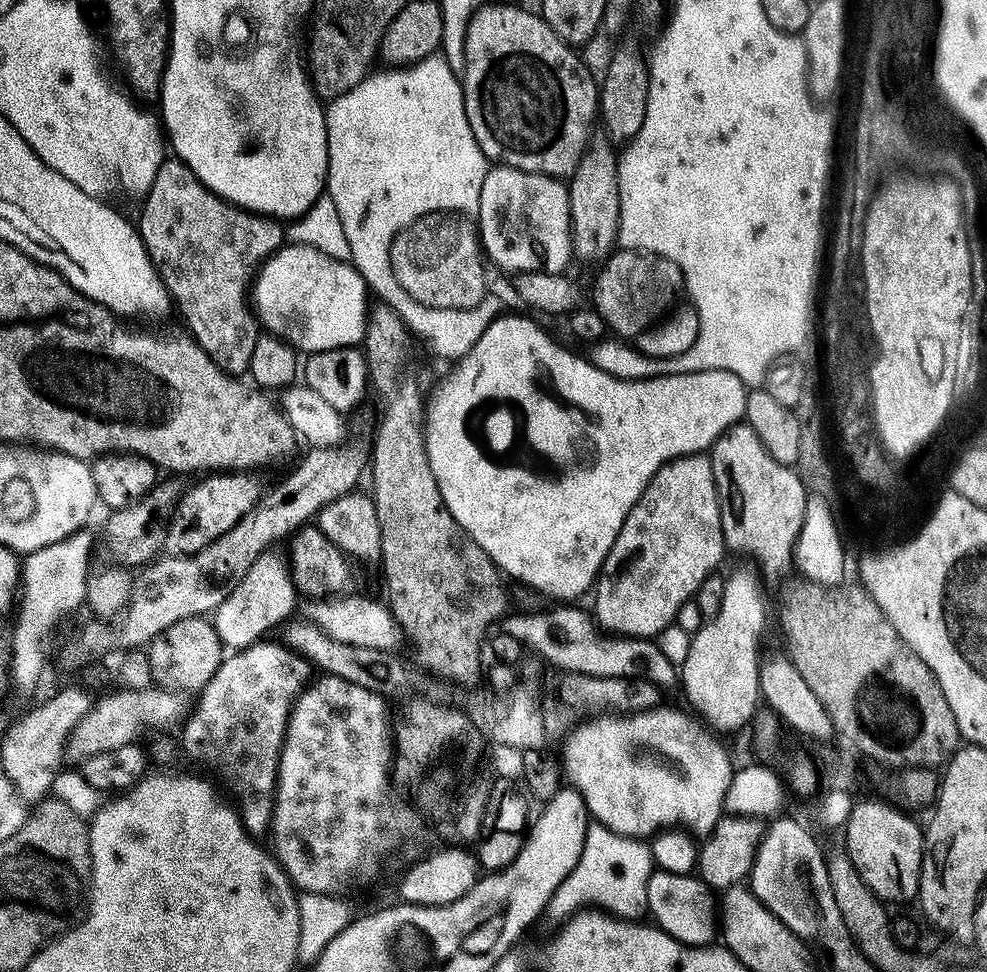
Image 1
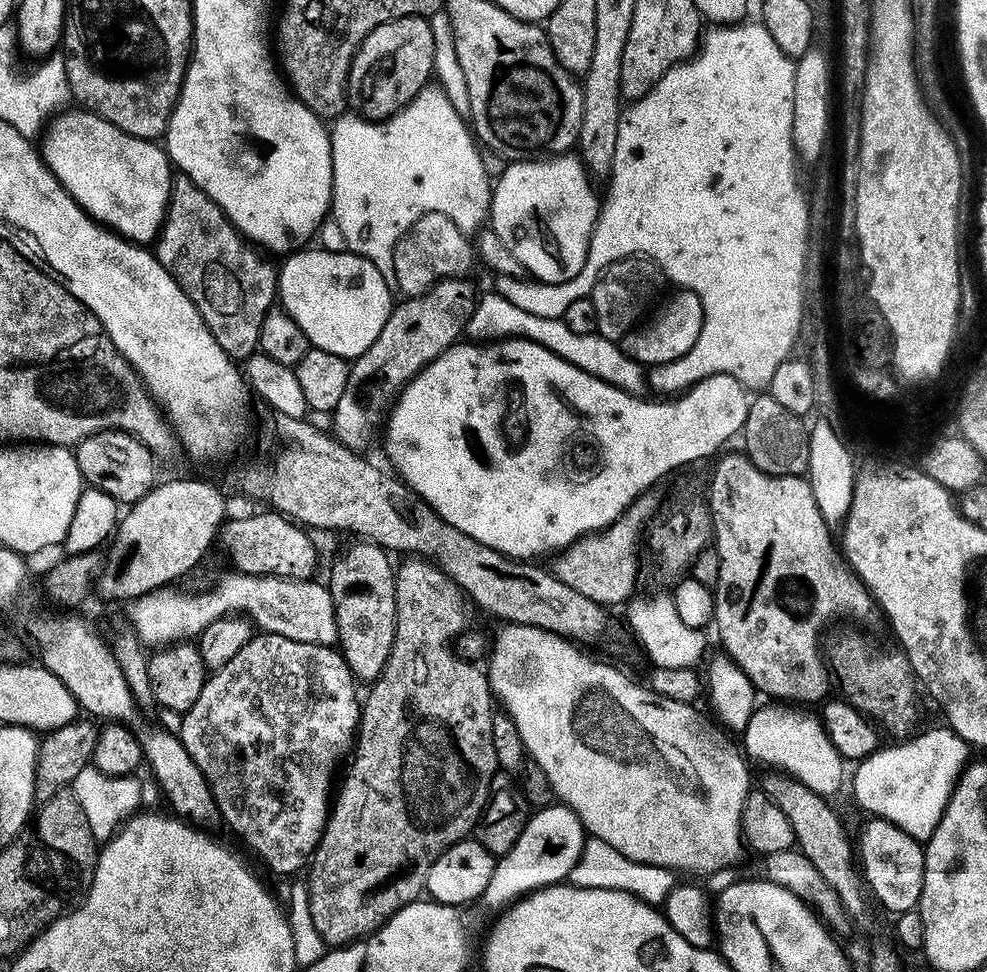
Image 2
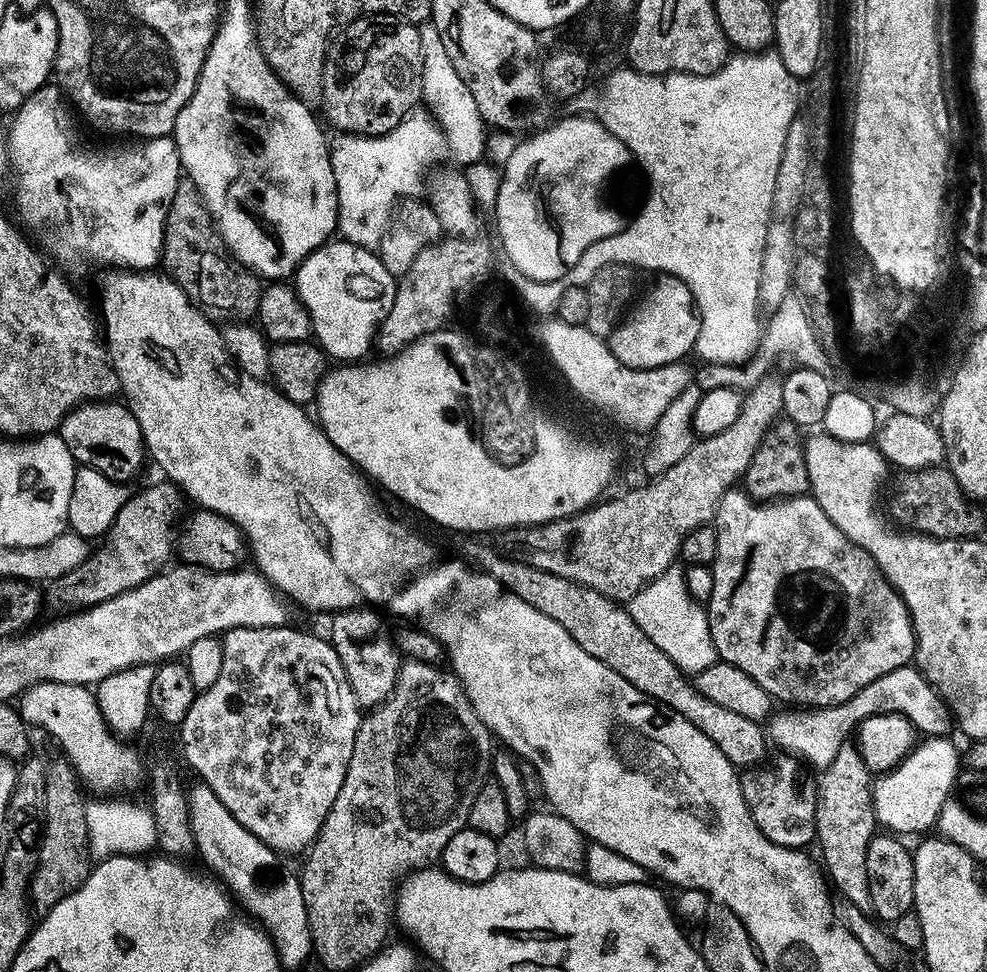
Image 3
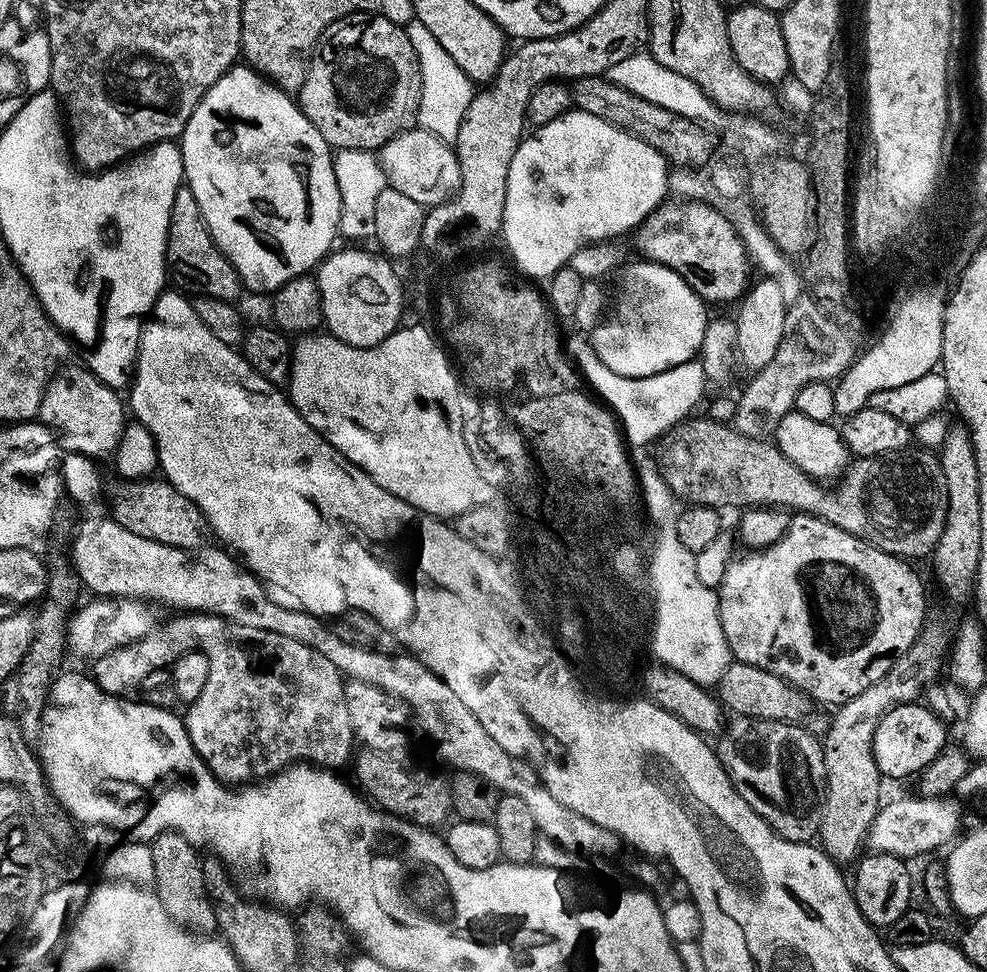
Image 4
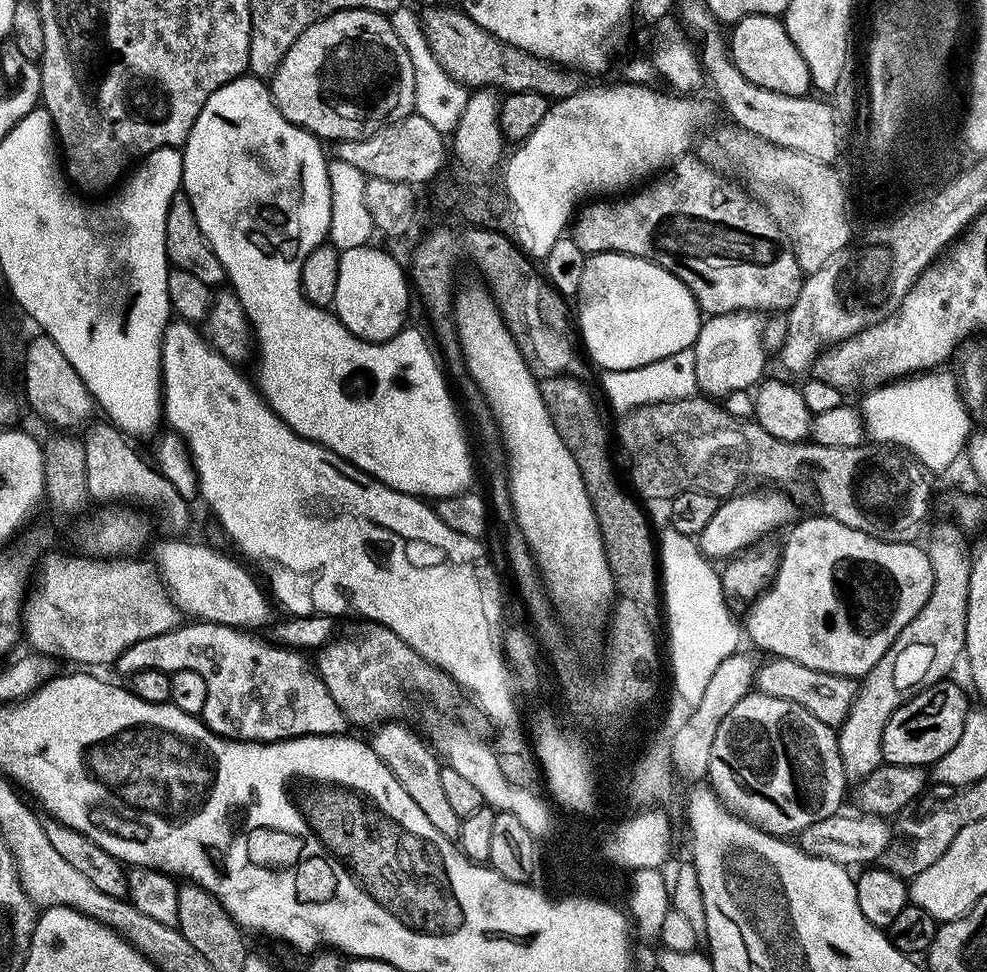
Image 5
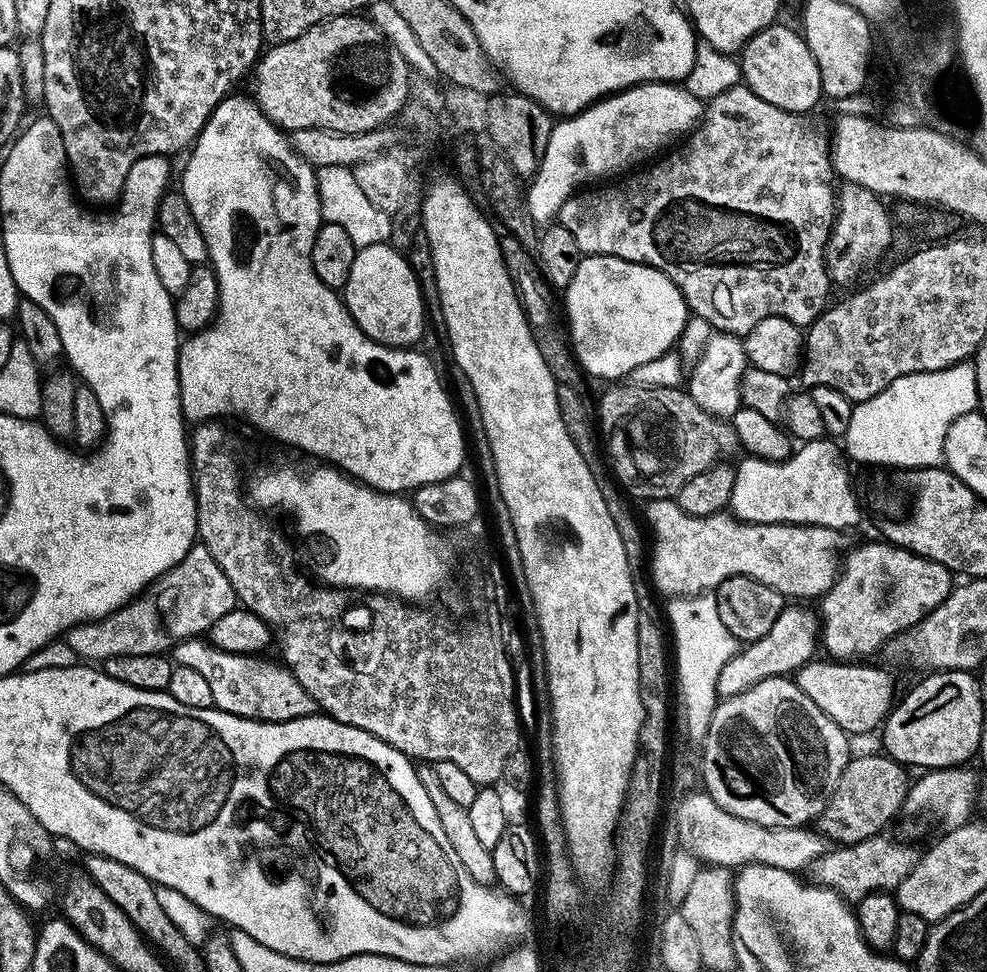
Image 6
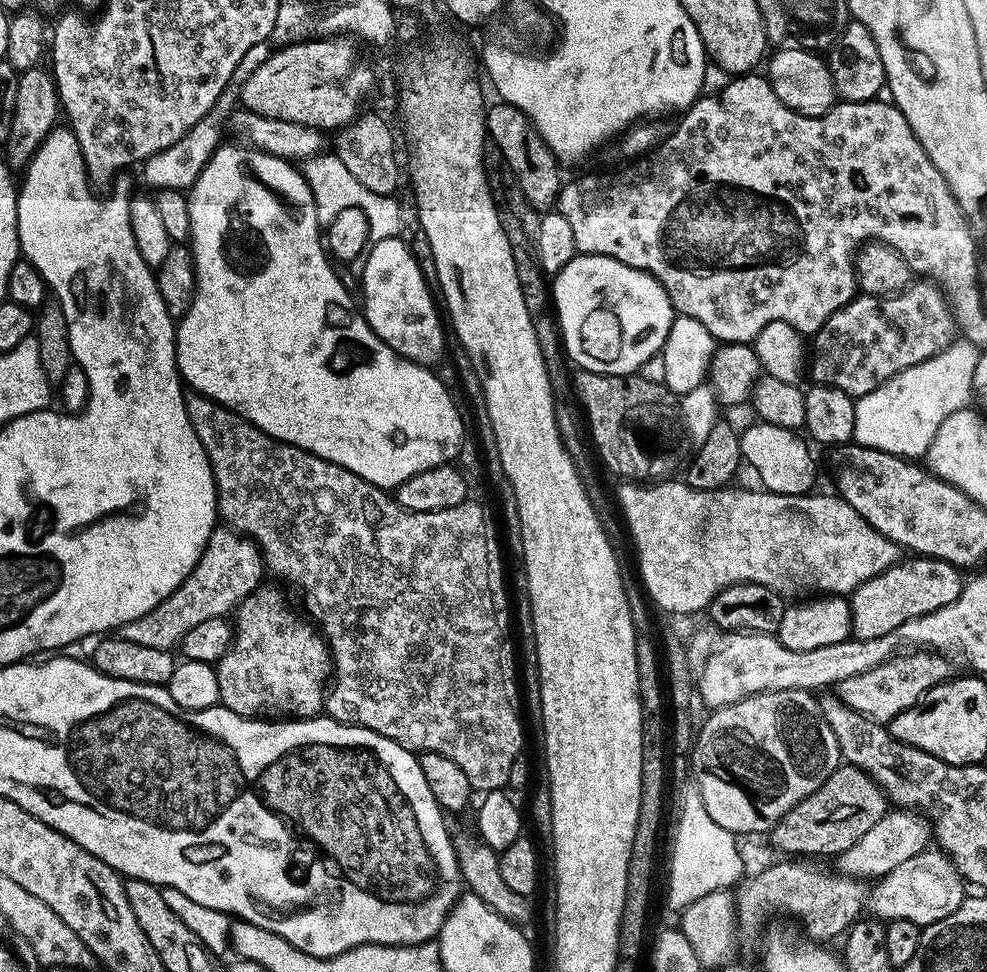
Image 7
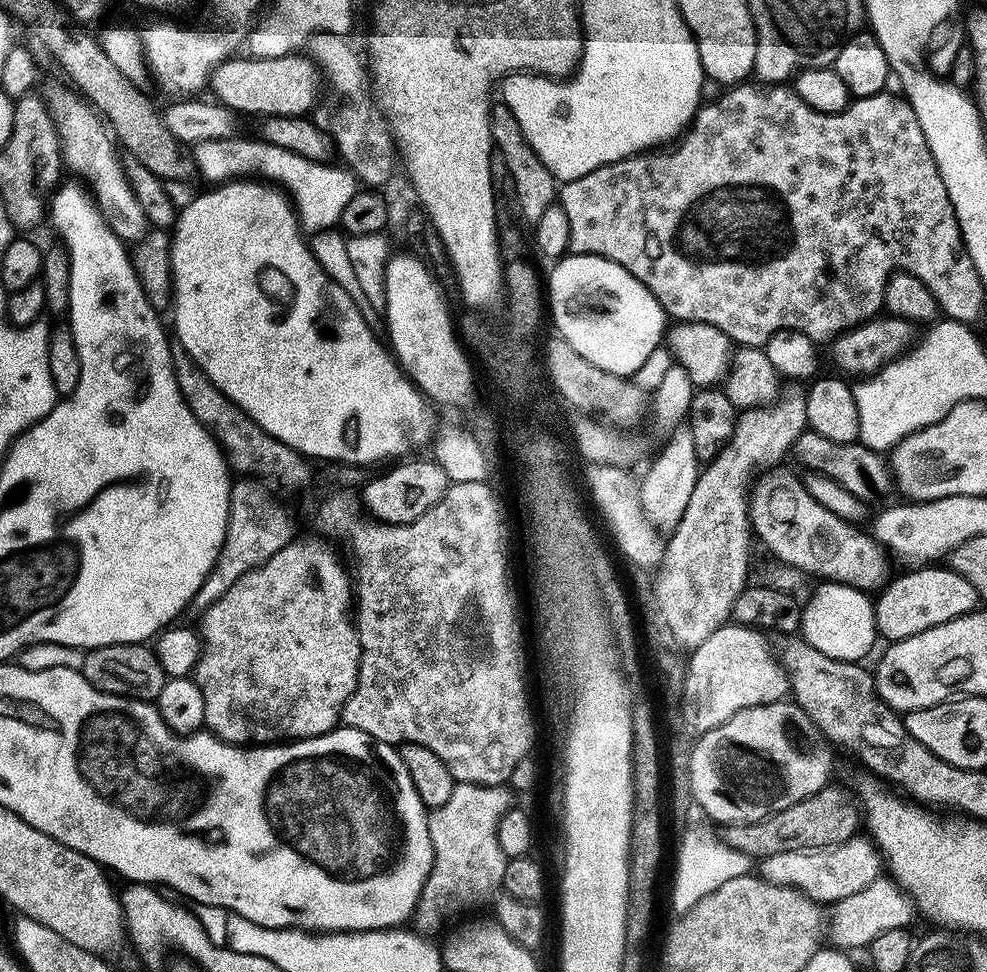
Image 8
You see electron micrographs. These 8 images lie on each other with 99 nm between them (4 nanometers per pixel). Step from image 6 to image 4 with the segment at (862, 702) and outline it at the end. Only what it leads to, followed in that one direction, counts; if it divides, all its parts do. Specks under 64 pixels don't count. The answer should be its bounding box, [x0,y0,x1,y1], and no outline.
[718,663,814,722]

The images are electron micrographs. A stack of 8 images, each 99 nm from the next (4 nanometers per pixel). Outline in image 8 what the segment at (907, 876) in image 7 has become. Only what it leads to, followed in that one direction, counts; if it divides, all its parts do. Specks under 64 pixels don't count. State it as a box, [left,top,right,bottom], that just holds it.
[830,878,918,949]

